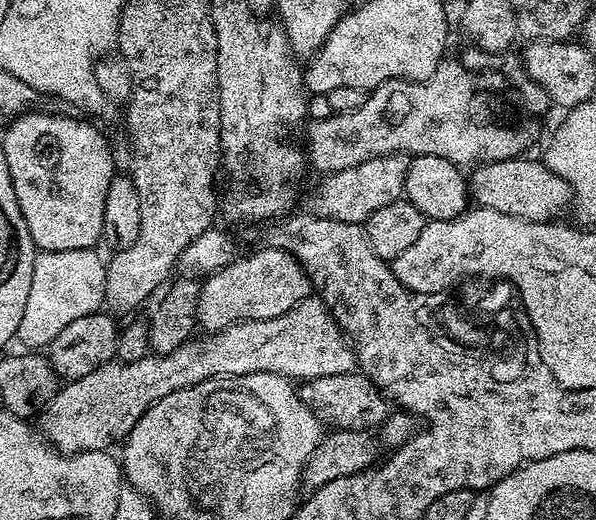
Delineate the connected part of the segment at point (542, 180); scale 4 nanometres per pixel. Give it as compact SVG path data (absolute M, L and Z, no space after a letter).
M520 157L480 163L469 175L469 195L480 207L488 207L497 213L509 213L518 219L534 223L550 223L560 218L559 210L573 199L571 187L548 169L546 162Z

